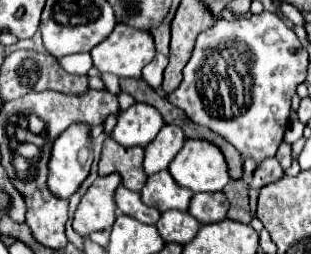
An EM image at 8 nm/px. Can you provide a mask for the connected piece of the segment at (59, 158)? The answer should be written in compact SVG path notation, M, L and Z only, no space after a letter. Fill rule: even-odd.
M85 123L69 125L53 143L47 185L55 197L67 199L89 175L93 163L93 143Z

